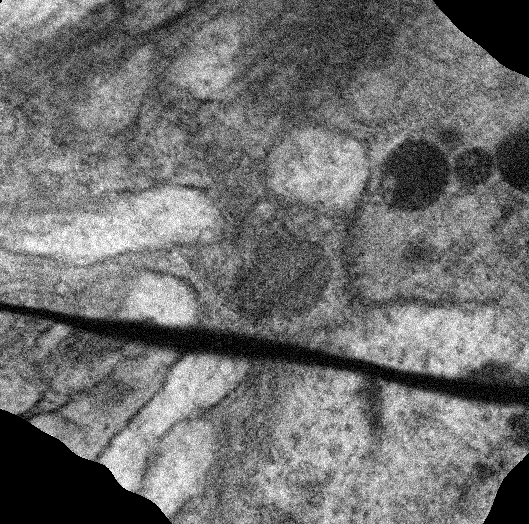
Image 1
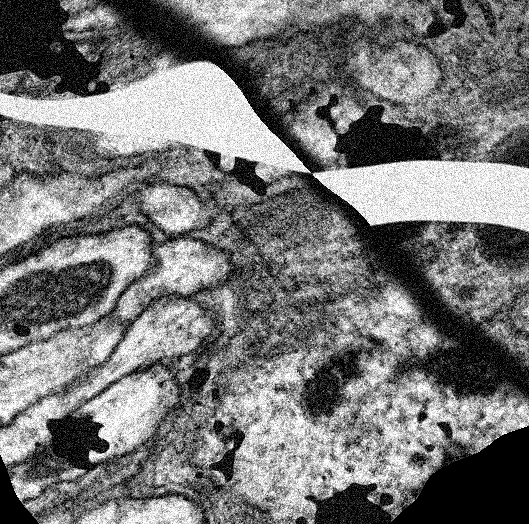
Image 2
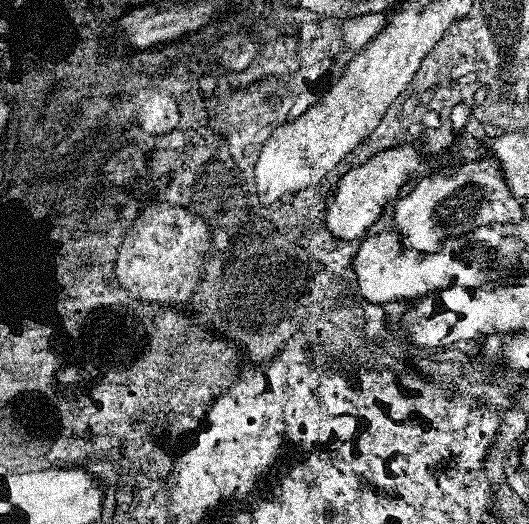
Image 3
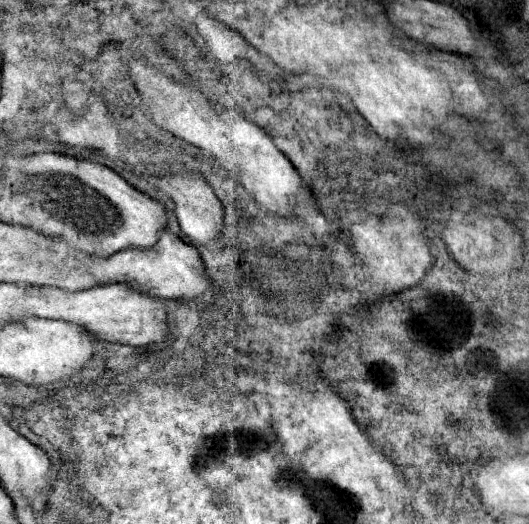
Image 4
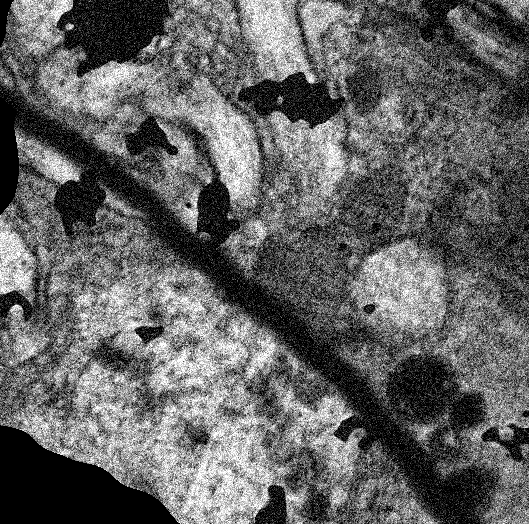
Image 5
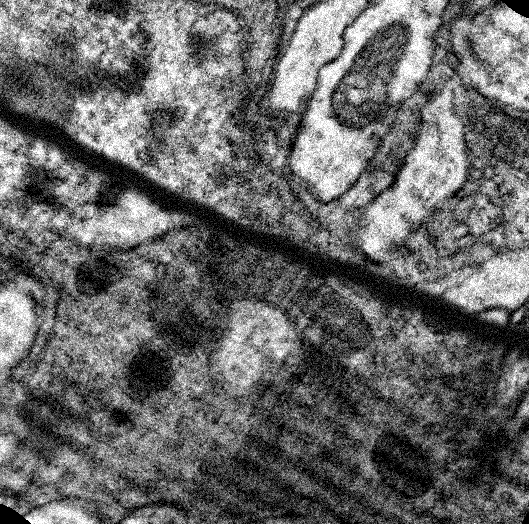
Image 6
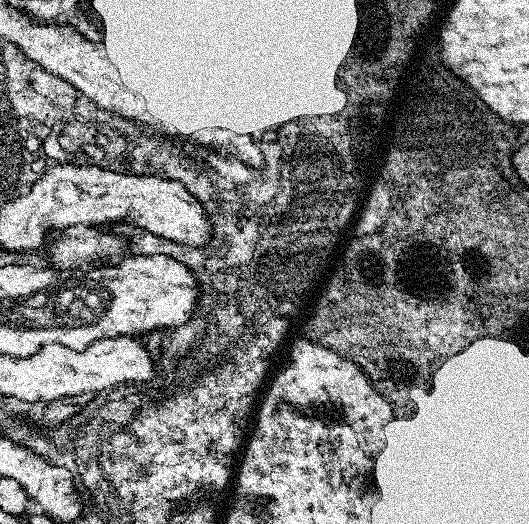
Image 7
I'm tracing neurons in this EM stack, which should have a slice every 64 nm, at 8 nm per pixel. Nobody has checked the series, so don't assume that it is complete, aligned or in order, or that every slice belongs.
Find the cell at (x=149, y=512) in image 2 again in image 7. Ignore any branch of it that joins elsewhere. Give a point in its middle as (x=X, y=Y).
(x=52, y=486)

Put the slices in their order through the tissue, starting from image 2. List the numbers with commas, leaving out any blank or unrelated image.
2, 4, 1, 3, 5, 7, 6

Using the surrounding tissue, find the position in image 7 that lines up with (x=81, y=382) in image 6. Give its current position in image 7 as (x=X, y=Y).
(x=479, y=318)

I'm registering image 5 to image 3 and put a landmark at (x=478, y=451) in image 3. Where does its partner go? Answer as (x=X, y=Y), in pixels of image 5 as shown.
(x=83, y=329)

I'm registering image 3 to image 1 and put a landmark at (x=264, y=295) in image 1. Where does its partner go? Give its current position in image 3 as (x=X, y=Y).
(x=285, y=285)

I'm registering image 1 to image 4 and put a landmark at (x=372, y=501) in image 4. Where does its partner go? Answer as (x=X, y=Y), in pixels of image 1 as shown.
(x=509, y=349)

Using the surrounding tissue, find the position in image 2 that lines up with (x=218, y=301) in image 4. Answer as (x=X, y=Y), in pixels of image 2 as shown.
(x=238, y=263)

